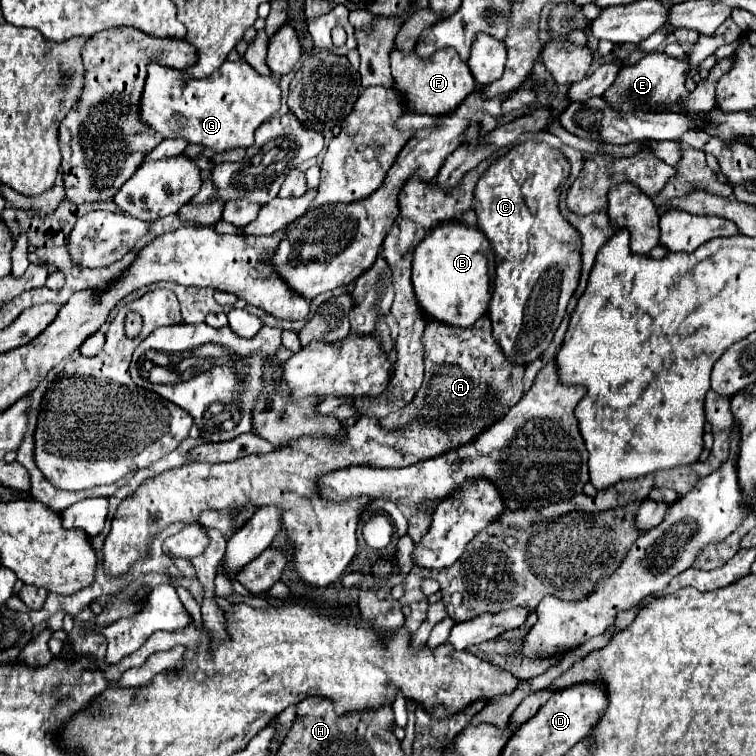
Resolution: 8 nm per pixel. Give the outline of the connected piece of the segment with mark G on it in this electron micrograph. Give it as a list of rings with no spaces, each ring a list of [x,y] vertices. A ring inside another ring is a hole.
[[[239,59],[235,63],[225,61],[217,73],[205,79],[191,79],[183,71],[163,67],[159,63],[149,63],[147,67],[147,81],[141,93],[141,105],[139,105],[139,119],[141,123],[147,123],[155,133],[159,133],[163,139],[175,139],[181,137],[189,145],[201,145],[207,149],[213,149],[215,153],[231,151],[231,149],[247,149],[255,141],[255,131],[261,123],[271,119],[281,107],[281,89],[273,77],[261,77],[257,71],[251,69],[251,65],[245,59]]]

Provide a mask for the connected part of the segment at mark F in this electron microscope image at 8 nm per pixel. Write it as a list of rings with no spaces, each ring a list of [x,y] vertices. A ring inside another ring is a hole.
[[[441,49],[441,53],[435,53],[429,61],[421,61],[415,53],[391,51],[391,73],[407,113],[413,115],[449,115],[477,89],[467,63],[463,63],[451,49]]]

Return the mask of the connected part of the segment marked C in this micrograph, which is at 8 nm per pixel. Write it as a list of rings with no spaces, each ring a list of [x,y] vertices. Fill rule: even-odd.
[[[527,141],[527,143],[515,145],[505,157],[501,157],[499,161],[495,161],[483,173],[483,177],[481,177],[481,181],[477,183],[477,189],[475,189],[473,209],[477,213],[477,227],[489,239],[489,243],[493,247],[493,253],[495,253],[495,265],[497,265],[497,269],[495,269],[495,283],[493,283],[493,297],[491,297],[491,303],[489,303],[489,319],[491,319],[495,341],[499,343],[499,347],[505,353],[505,357],[513,365],[529,365],[529,363],[533,363],[535,359],[539,359],[543,355],[543,351],[549,347],[549,343],[551,343],[551,339],[553,339],[553,335],[555,335],[555,331],[557,331],[557,327],[559,327],[559,323],[561,323],[561,319],[565,315],[567,303],[569,303],[569,299],[575,293],[577,283],[579,283],[579,273],[581,273],[581,239],[577,237],[577,231],[559,213],[559,189],[565,183],[567,175],[569,175],[569,161],[565,159],[565,155],[559,149],[553,149],[547,143]]]

